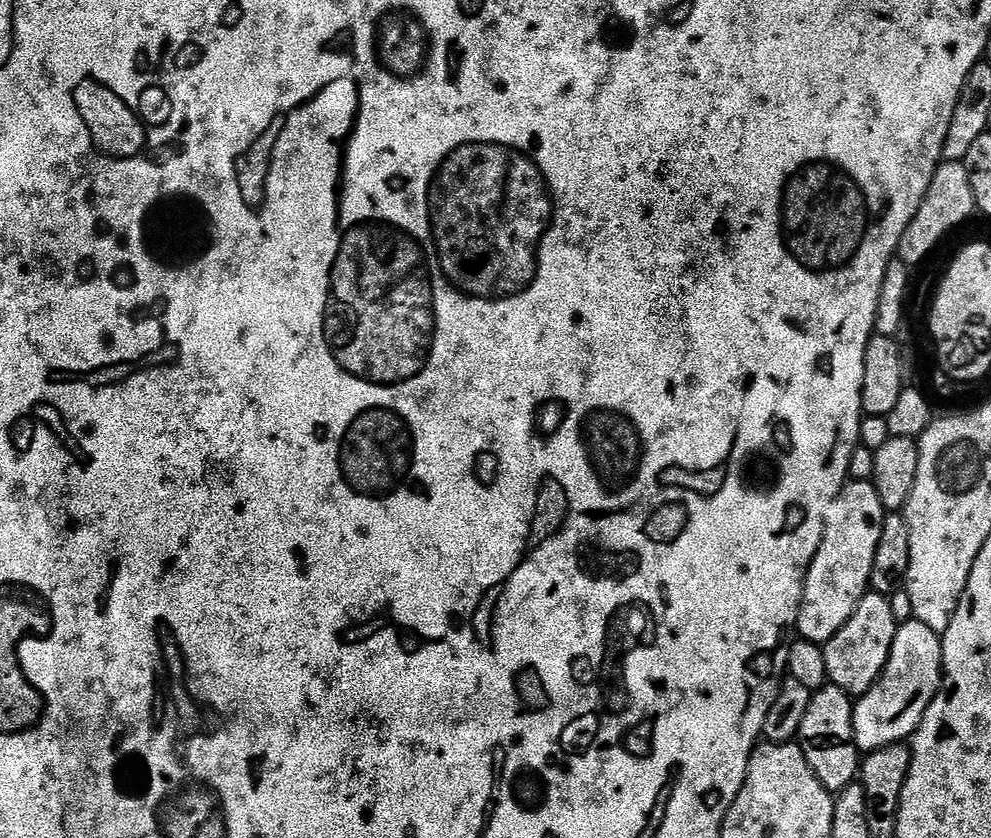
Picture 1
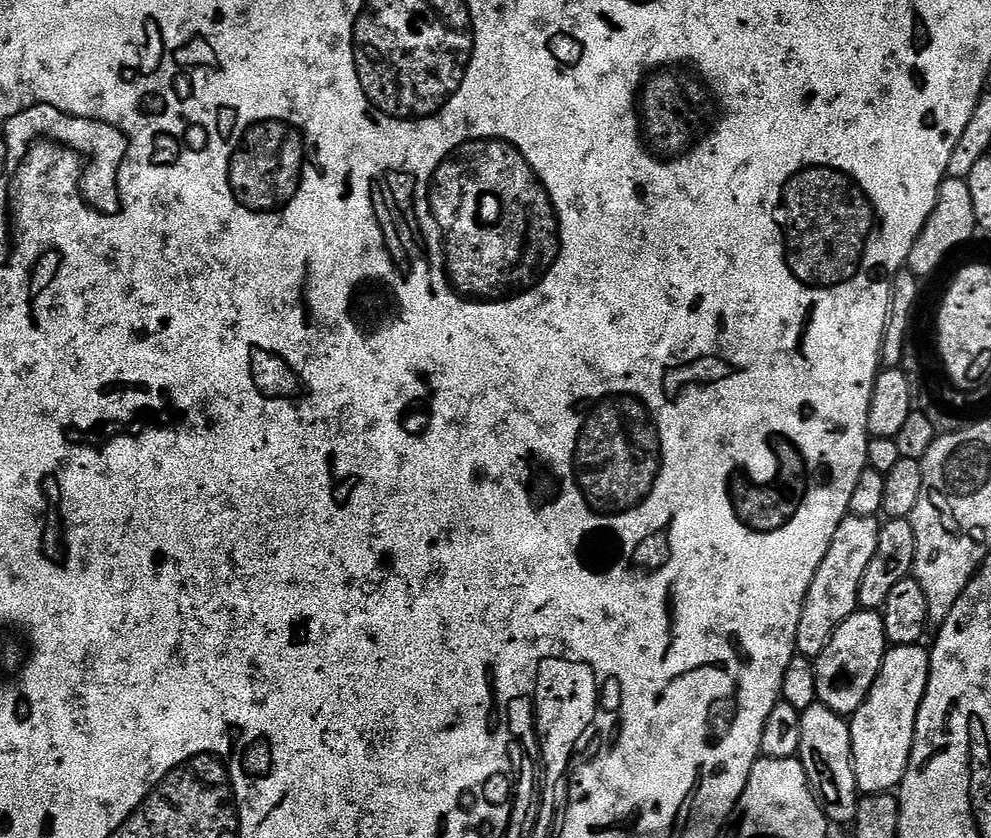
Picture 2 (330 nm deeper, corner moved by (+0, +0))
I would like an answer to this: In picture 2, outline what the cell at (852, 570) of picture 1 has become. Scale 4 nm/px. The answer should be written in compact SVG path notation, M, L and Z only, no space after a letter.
M849 514L838 530L834 530L830 550L826 550L826 558L822 558L822 566L818 566L814 574L814 582L802 606L802 618L798 618L796 651L799 655L809 658L820 656L822 650L826 650L834 630L838 630L838 626L842 626L842 622L846 622L846 618L857 611L862 574L866 574L866 566L870 566L870 558L874 558L874 550L878 550L880 525L881 521L875 516Z

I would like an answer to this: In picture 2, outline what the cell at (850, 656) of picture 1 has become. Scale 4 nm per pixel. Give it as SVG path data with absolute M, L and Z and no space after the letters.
M857 610L852 612L850 618L846 618L846 622L842 622L842 626L838 626L838 630L834 630L826 650L822 650L822 654L815 657L816 677L818 678L817 701L825 704L830 710L834 710L839 716L851 717L870 694L870 686L874 686L874 682L878 678L878 670L882 666L888 647L888 639L884 636L884 617L879 611Z

